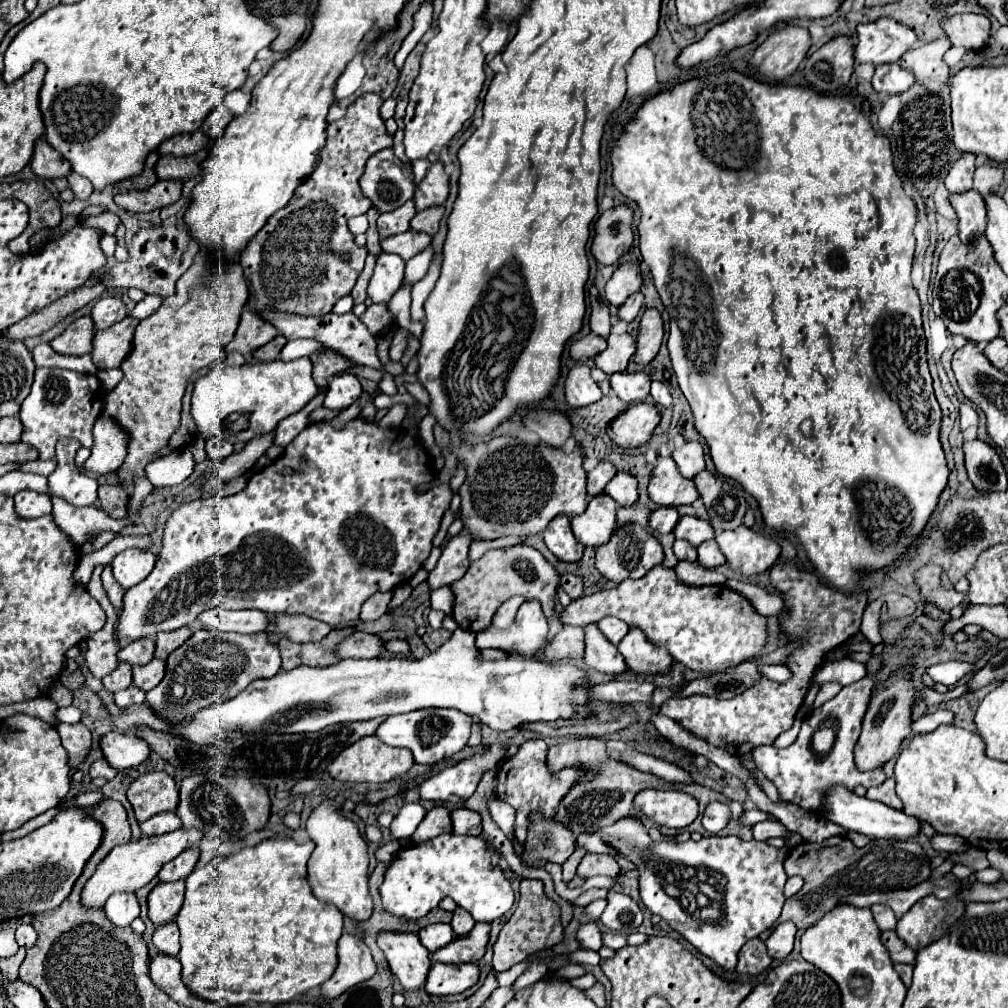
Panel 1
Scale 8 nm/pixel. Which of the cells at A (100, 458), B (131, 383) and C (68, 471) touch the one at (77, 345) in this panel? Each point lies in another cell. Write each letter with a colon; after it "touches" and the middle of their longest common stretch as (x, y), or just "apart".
A: apart
B: apart
C: apart

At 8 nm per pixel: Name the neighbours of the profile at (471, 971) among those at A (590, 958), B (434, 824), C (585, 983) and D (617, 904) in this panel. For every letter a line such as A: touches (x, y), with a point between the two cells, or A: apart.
A: apart
B: apart
C: apart
D: apart

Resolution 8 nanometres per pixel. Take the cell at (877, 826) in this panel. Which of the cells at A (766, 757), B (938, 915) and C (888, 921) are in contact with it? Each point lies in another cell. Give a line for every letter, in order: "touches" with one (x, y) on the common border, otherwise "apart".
A: touches (830, 789)
B: apart
C: apart

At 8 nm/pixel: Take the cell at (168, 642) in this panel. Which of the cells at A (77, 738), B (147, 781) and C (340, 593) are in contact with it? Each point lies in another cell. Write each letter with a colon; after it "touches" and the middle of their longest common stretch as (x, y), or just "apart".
A: apart
B: apart
C: touches (174, 630)

